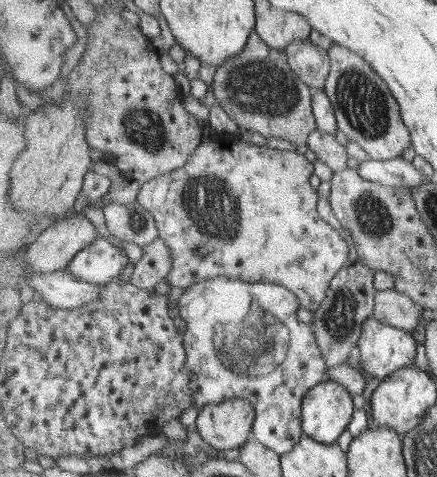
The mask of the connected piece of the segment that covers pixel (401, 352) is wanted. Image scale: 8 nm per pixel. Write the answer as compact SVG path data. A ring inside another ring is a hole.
M370 317L365 322L358 350L363 371L368 377L381 381L398 369L413 366L417 358L417 341L414 340L413 333L408 333L392 325L385 325L376 318Z

